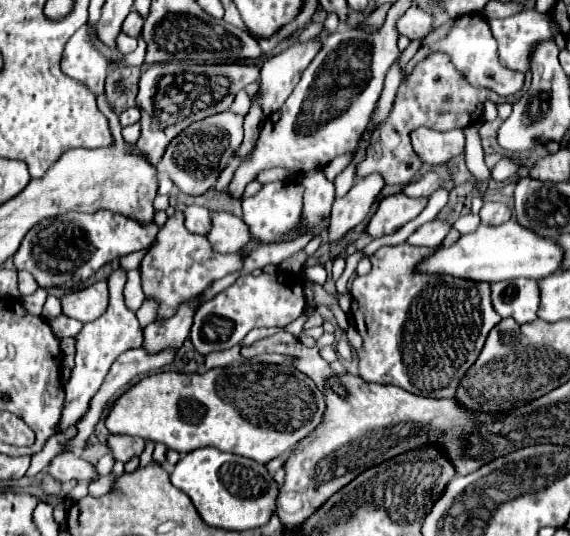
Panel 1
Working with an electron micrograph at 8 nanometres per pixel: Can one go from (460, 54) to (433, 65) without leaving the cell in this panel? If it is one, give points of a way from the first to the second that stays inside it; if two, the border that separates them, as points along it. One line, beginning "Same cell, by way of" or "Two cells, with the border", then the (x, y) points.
Two cells, with the border (414, 69), (431, 53), (443, 52), (448, 55), (448, 58), (451, 58), (454, 68), (457, 68), (457, 71), (460, 71), (463, 75)

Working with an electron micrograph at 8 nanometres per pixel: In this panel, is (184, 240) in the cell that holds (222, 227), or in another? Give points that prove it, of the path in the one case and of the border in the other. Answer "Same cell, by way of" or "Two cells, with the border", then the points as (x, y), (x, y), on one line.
Two cells, with the border (207, 236), (207, 239), (209, 240), (211, 247), (214, 248), (215, 251), (224, 254), (240, 254)

